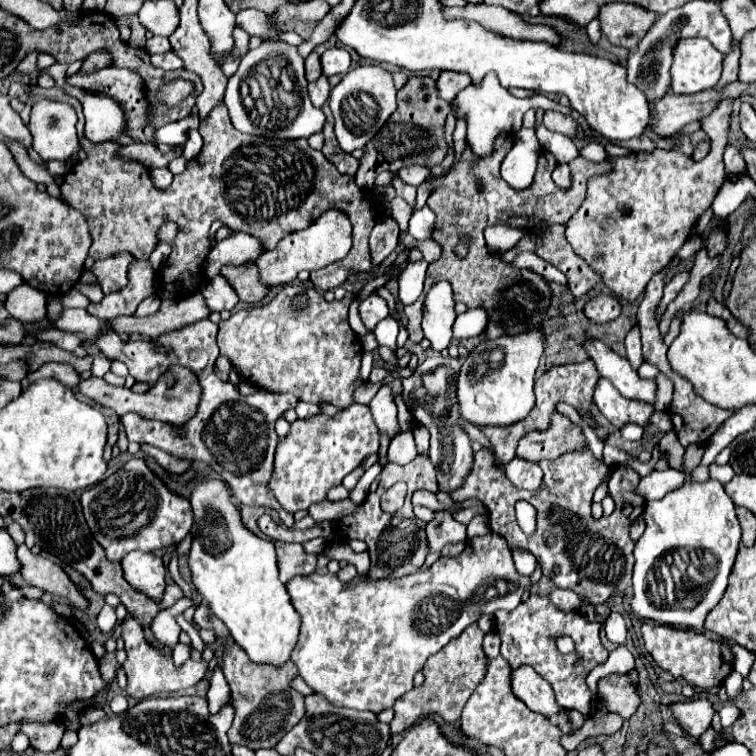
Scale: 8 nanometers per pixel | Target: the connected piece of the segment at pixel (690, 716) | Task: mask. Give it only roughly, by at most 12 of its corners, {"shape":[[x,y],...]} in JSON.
{"shape":[[707,698],[677,702],[681,728],[701,738],[715,710]]}

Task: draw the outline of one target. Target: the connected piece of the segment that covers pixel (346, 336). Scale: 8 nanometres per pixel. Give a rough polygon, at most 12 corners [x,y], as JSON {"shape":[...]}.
{"shape":[[287,286],[219,322],[243,378],[303,402],[353,404],[363,354],[327,302]]}

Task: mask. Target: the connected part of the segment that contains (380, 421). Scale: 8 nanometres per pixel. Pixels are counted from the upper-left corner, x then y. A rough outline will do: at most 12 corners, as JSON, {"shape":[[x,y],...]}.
{"shape":[[387,384],[371,400],[379,430],[401,432],[397,406]]}

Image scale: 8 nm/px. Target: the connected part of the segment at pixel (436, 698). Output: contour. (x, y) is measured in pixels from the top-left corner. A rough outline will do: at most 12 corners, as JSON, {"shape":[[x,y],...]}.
{"shape":[[477,624],[425,664],[395,702],[393,734],[419,716],[455,722],[487,656]]}

